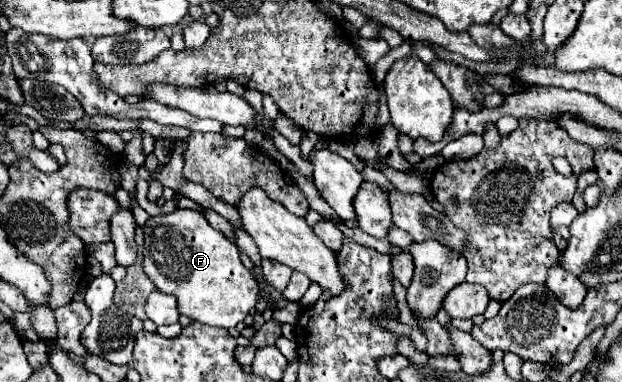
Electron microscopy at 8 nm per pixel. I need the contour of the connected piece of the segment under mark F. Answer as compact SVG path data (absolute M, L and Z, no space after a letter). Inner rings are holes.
M175 210L171 214L151 216L145 226L145 244L143 244L143 270L159 292L173 294L177 298L179 314L201 322L207 326L233 328L245 320L247 312L255 306L259 296L259 284L253 274L241 264L239 248L227 240L219 230L215 230L207 218L195 210Z

